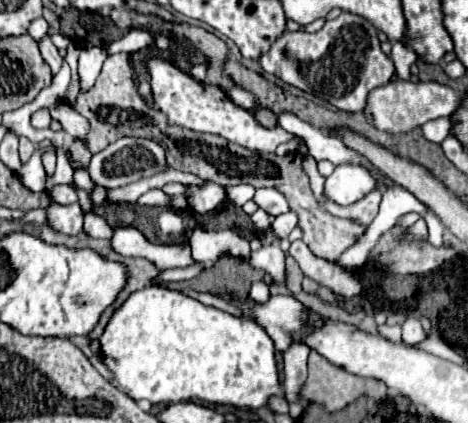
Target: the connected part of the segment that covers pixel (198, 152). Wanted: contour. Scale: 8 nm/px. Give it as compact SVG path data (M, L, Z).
M127 54L107 56L93 90L89 94L79 92L75 110L85 118L89 118L91 122L91 132L87 135L88 149L91 154L101 152L103 148L107 148L109 144L113 144L123 136L147 136L149 140L163 144L167 152L167 166L173 170L191 172L201 180L211 180L225 188L233 186L233 180L249 182L255 188L277 188L287 196L291 210L299 214L303 242L311 248L315 256L323 260L335 262L367 230L367 226L351 218L335 218L319 206L319 202L311 192L309 176L301 166L303 154L295 152L295 154L287 154L285 158L279 158L277 154L265 154L265 152L259 154L241 148L239 144L233 144L215 134L199 134L183 126L171 126L167 122L167 116L163 116L161 110L147 106L145 100L139 96L137 86L133 82L133 70L129 66Z

